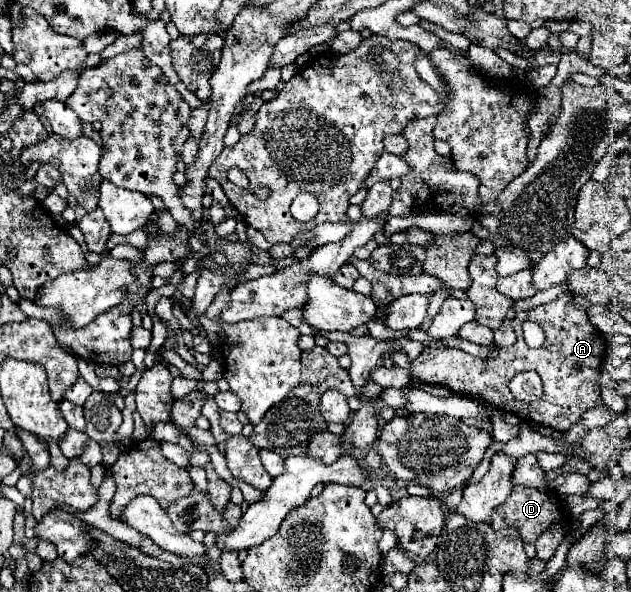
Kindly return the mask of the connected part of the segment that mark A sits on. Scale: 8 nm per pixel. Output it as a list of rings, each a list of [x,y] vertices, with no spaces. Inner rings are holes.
[[[564,291],[554,301],[540,305],[532,311],[522,311],[514,319],[514,331],[518,341],[512,347],[498,349],[498,357],[492,361],[482,361],[478,357],[472,357],[458,349],[430,349],[426,347],[416,361],[410,363],[410,367],[380,367],[374,369],[370,375],[370,381],[378,387],[406,387],[410,379],[426,381],[426,383],[438,383],[450,387],[456,395],[480,395],[480,399],[492,403],[500,411],[510,411],[526,421],[542,423],[546,427],[552,427],[556,431],[568,431],[584,411],[596,407],[602,403],[598,379],[606,361],[608,351],[608,339],[590,323],[588,309],[580,309],[574,305],[574,297]],[[524,321],[536,321],[546,331],[548,339],[542,347],[530,349],[524,341],[522,323]],[[522,371],[536,371],[542,377],[544,383],[544,395],[542,399],[534,403],[522,403],[512,397],[508,383],[516,373]]]

